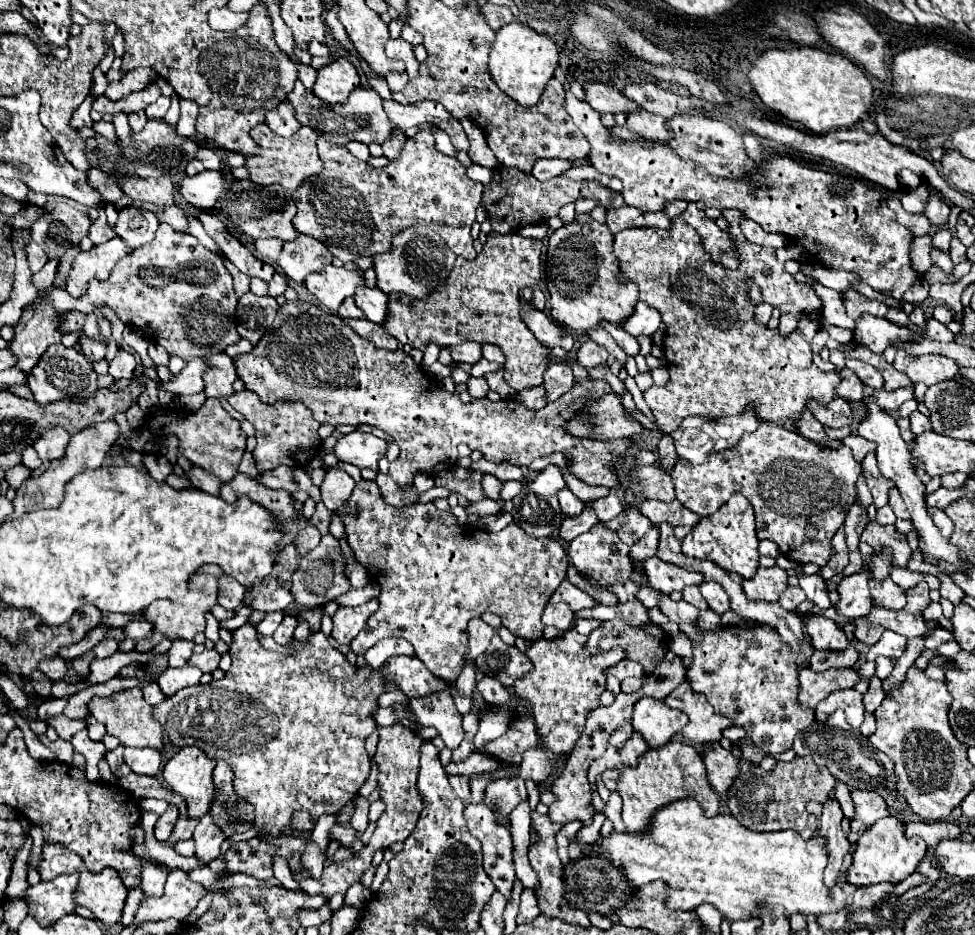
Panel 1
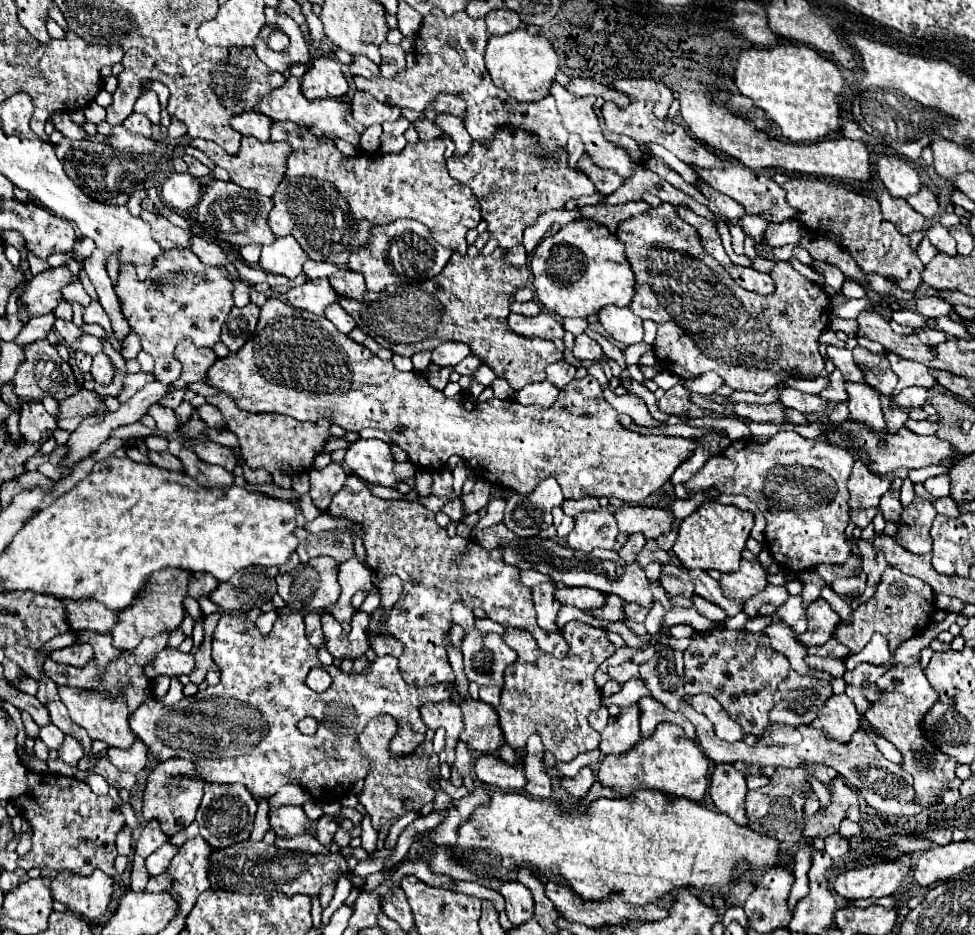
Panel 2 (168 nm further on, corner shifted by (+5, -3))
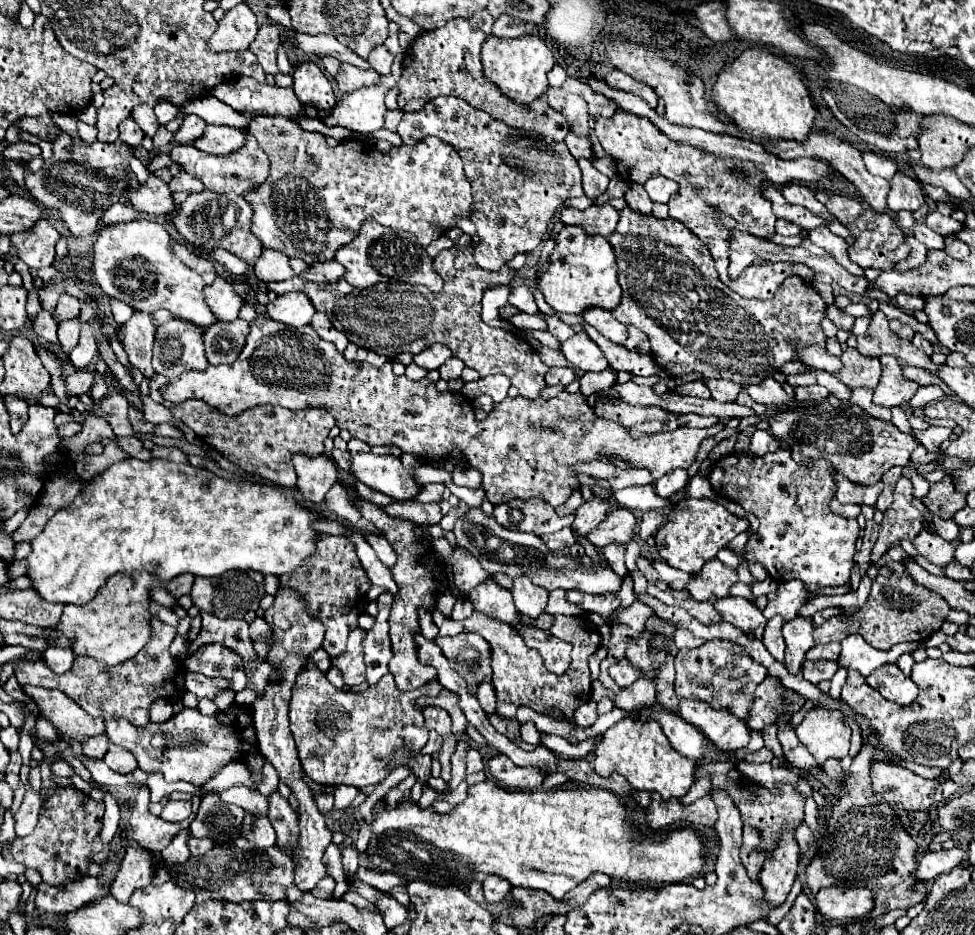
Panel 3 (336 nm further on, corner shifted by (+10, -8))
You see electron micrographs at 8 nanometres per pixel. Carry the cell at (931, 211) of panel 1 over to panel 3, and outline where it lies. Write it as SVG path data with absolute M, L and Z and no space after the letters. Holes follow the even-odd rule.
M898 171L898 175L890 179L890 195L886 203L888 203L888 209L894 213L902 209L916 211L918 207L924 205L924 193L920 189L920 183L914 177Z

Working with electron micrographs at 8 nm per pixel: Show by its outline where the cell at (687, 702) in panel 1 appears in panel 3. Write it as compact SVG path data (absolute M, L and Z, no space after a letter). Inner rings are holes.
M678 701L678 715L688 723L694 723L704 731L704 735L726 753L744 749L750 741L750 729L746 721L730 715L726 709L712 709L702 701Z

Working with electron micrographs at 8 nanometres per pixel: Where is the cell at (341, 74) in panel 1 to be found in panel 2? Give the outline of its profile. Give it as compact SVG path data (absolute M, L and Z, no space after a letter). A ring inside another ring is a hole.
M329 56L315 58L301 78L301 90L309 100L315 98L341 98L347 92L349 84L337 60Z

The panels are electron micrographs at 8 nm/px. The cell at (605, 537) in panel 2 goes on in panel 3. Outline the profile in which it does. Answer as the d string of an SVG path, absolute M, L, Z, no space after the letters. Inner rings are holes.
M594 493L592 501L586 501L578 507L576 519L572 525L584 537L588 531L596 529L600 525L600 521L606 519L608 511L610 511L610 499L602 499L598 493Z

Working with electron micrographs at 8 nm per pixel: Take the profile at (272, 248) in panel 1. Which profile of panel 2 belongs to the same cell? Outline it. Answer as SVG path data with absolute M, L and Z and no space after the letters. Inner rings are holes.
M249 244L245 248L239 248L239 254L243 256L243 260L251 266L257 266L259 264L259 250L261 246L255 246L255 244Z

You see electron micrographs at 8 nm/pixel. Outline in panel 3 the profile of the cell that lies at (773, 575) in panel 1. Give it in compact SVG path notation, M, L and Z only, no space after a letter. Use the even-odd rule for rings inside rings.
M710 559L706 567L698 575L694 575L692 581L686 583L686 589L692 593L694 599L710 599L712 595L716 597L726 597L730 585L738 581L736 569L724 567L718 559Z

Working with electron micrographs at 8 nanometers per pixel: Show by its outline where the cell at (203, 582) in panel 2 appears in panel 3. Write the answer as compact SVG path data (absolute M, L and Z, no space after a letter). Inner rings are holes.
M178 575L178 577L174 577L172 581L166 583L166 591L168 591L174 599L178 599L180 595L184 595L184 593L190 591L192 583L194 583L194 577L192 577L192 575Z

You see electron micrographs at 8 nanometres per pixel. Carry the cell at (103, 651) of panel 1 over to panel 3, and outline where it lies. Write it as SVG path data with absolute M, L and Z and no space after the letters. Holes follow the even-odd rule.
M50 647L44 651L44 663L58 675L70 671L72 663L74 663L74 655L70 649L62 649L62 647Z

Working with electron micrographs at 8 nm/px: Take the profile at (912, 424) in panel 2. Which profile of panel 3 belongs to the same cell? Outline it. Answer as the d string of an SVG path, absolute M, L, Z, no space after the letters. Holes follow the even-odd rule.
M928 427L926 431L916 431L916 439L918 439L928 451L936 451L936 449L940 447L940 443L950 437L950 433L952 433L950 427Z

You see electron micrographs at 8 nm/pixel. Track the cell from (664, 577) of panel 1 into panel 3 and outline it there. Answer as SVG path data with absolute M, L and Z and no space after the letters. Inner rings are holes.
M724 597L724 619L732 623L734 627L742 629L744 633L752 633L756 639L762 639L766 619L764 615L756 609L754 603L750 603L744 597Z

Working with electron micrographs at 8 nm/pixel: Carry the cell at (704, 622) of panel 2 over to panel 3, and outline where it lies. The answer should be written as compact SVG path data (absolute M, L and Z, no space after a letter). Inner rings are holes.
M634 601L630 607L622 609L620 613L616 613L614 621L612 621L612 631L610 631L610 647L608 647L608 655L606 659L600 663L600 677L598 681L610 689L612 693L616 693L620 687L614 683L614 679L608 675L608 667L614 665L620 657L624 657L626 651L626 641L628 637L636 637L638 633L642 633L644 623L648 621L648 617L652 617L652 609L648 605L644 605L642 601Z

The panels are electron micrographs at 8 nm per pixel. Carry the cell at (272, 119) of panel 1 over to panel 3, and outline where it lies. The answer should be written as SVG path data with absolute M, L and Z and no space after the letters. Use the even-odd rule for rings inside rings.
M208 125L204 135L196 139L192 145L200 151L206 151L210 155L228 155L232 151L238 151L244 143L244 129L226 127L226 125Z

